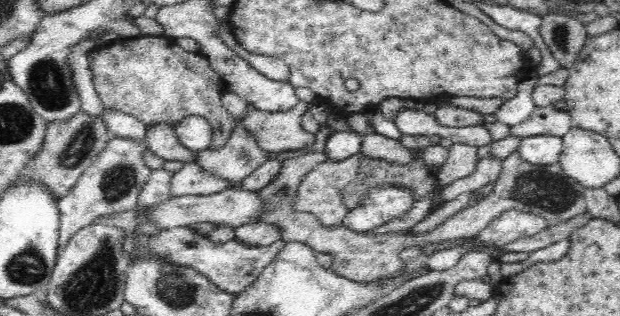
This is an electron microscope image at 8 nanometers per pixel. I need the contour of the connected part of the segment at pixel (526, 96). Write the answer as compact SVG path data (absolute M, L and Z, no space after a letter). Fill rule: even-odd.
M534 69L526 80L522 80L517 88L517 95L514 98L504 101L504 104L500 105L500 109L493 113L494 120L503 123L504 125L518 126L520 123L529 119L532 112L536 109L537 105L534 104L532 95L534 89L536 89L537 81L540 80L540 76L537 75L536 69Z

